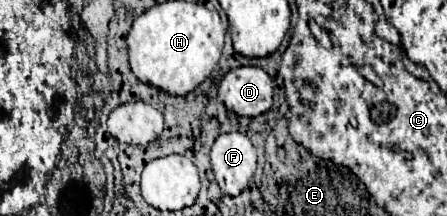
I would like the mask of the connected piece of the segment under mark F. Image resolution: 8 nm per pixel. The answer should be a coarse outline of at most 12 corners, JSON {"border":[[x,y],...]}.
{"border":[[242,132],[220,134],[212,172],[228,196],[254,176],[256,148]]}

